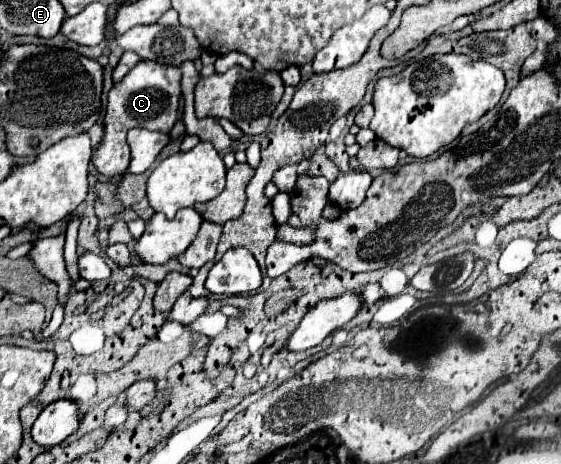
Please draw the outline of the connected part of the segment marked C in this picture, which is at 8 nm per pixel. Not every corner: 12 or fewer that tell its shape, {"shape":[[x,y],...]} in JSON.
{"shape":[[141,61],[113,85],[99,173],[123,175],[129,129],[177,119],[179,67]]}

